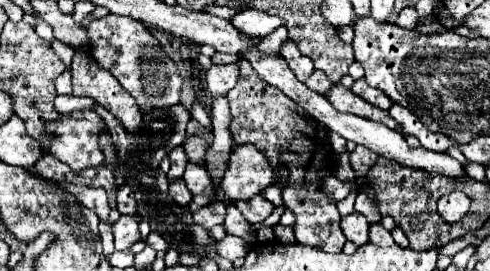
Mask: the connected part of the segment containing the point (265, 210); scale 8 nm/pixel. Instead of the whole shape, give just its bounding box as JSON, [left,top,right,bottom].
[235,194,274,224]

